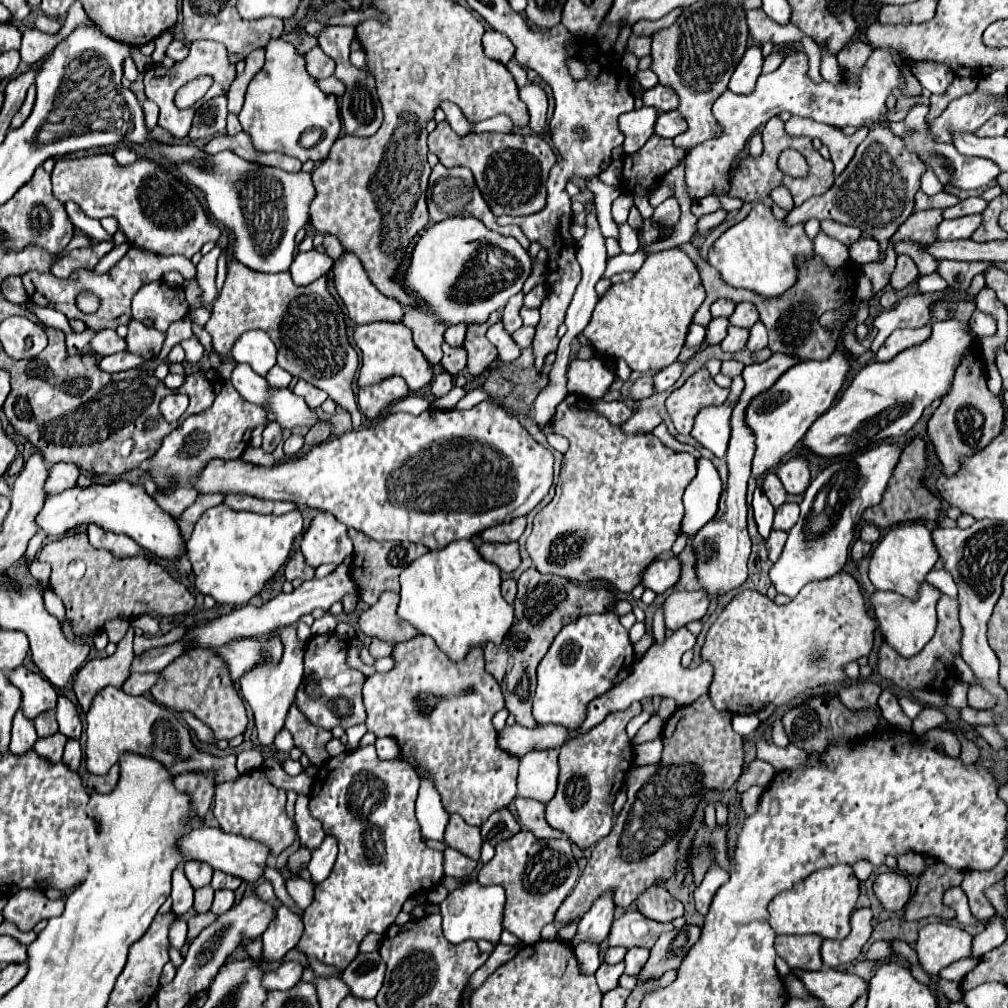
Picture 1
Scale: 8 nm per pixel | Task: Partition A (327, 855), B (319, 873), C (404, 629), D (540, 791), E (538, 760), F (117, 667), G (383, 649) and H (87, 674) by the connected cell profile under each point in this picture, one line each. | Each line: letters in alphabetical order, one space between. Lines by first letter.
A B
C
D E
F H
G

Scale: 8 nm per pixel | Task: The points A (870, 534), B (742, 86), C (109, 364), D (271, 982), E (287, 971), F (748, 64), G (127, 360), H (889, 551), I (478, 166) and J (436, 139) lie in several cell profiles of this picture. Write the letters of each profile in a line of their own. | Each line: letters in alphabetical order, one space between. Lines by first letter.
A
B F
C G
D E
H
I J

